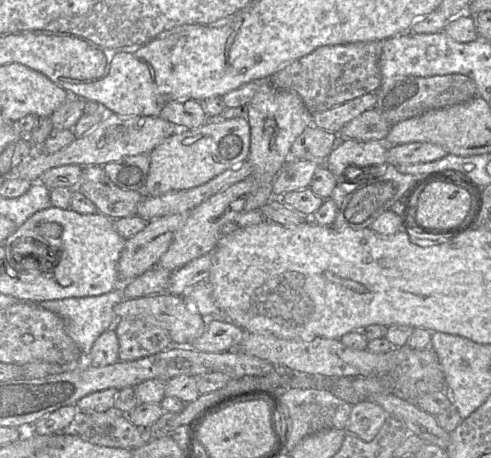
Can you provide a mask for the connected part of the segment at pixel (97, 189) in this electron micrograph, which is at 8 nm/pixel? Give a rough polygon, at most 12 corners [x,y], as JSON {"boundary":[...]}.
{"boundary":[[102,166],[84,167],[75,189],[113,220],[136,215],[147,195],[118,187]]}

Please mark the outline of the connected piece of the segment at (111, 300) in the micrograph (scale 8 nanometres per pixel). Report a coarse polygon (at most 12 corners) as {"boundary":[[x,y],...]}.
{"boundary":[[120,287],[39,303],[59,315],[84,359],[118,320]]}

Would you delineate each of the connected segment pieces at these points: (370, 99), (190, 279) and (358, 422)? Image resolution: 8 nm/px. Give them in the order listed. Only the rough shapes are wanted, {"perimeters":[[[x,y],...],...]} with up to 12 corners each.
{"perimeters":[[[371,92],[313,113],[313,126],[340,133],[376,106]],[[211,254],[172,272],[167,292],[183,296],[208,279]],[[372,401],[352,405],[345,430],[365,442],[387,416]]]}

